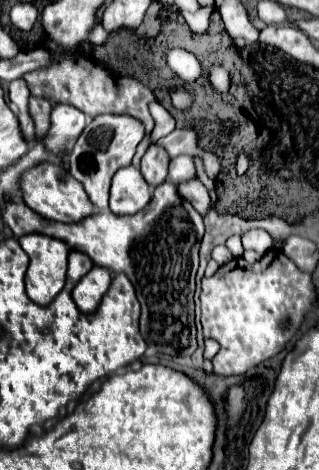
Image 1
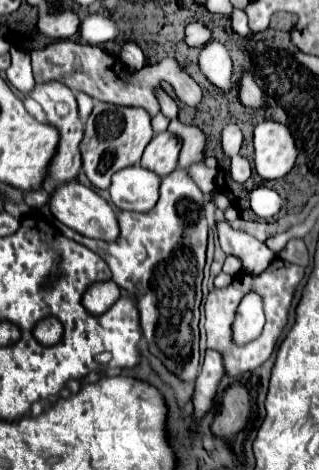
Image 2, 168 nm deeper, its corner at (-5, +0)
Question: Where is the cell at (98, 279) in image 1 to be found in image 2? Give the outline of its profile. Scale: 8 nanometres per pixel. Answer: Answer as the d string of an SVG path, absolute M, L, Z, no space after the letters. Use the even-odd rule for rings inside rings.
M113 280L93 282L83 294L83 306L91 314L103 314L117 302L119 296L121 296L121 290Z

